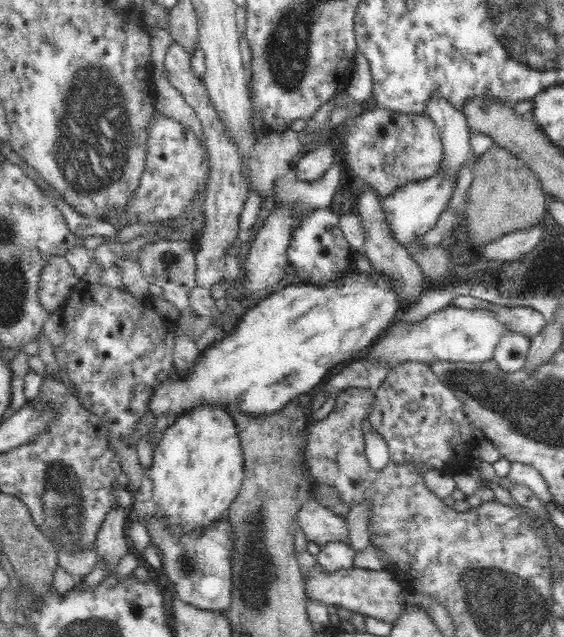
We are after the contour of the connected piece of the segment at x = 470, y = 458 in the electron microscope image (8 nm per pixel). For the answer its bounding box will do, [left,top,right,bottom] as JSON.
[368,362,478,476]

